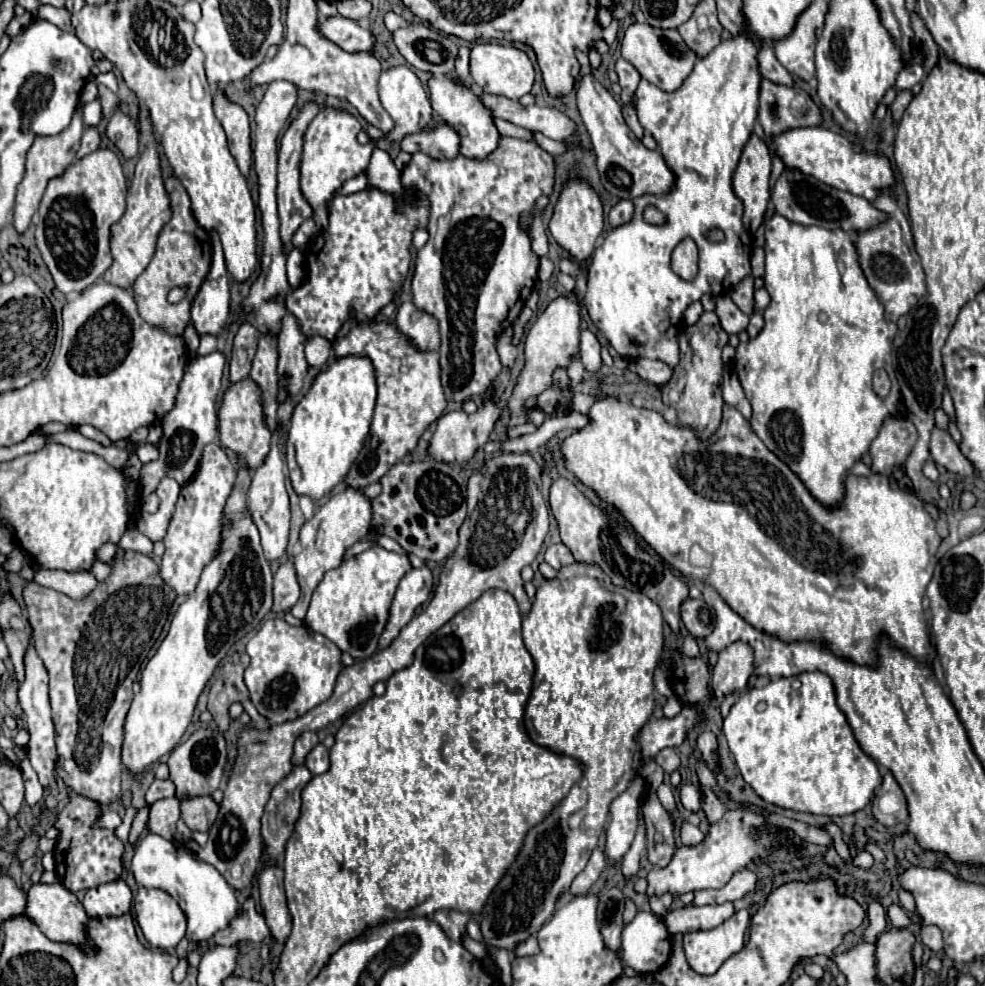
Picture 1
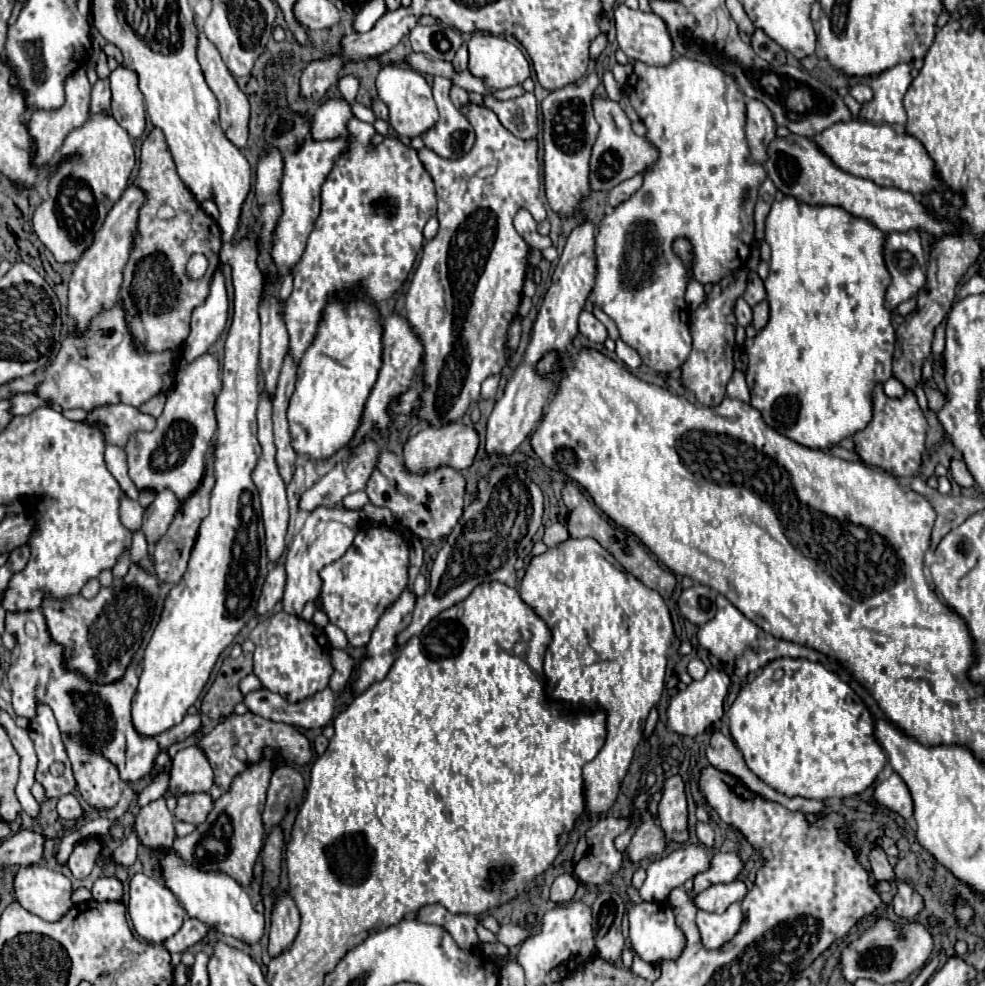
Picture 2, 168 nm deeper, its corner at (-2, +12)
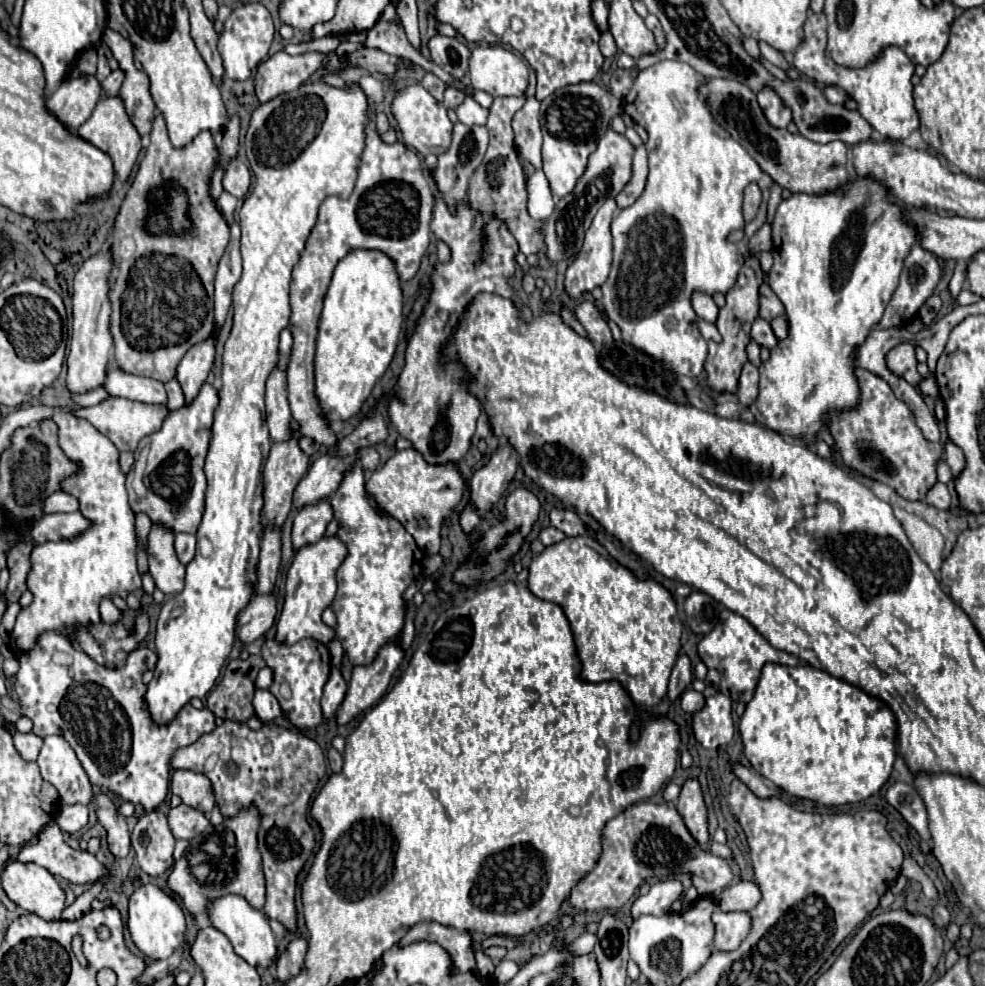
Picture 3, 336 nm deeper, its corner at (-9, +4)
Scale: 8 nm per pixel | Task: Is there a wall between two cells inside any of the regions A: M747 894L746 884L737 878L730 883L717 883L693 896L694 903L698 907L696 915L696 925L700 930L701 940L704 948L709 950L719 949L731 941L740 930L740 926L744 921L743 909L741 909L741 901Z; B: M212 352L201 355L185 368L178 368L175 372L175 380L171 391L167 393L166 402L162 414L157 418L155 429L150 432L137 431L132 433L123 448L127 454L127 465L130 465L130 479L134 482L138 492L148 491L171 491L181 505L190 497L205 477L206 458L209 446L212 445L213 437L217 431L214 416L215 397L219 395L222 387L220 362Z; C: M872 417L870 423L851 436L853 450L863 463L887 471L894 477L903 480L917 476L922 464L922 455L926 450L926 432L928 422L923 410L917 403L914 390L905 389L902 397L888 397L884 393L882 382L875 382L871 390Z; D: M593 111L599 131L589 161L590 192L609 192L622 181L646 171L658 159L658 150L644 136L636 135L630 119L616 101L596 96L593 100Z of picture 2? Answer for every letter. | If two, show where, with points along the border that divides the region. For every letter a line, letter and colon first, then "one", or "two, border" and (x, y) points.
A: two, border (740, 902), (732, 902), (721, 912), (699, 910)
B: one
C: one
D: one

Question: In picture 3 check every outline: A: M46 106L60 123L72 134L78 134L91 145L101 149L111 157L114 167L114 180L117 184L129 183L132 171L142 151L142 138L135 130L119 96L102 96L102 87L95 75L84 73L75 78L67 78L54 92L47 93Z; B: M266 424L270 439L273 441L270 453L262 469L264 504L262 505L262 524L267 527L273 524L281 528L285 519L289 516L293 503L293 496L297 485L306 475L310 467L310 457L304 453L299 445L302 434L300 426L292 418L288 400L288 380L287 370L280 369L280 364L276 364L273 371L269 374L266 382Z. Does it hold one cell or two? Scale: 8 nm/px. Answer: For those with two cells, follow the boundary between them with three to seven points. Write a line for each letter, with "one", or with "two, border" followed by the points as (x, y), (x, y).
A: two, border (101, 95), (92, 112), (76, 129), (76, 133)
B: two, border (291, 417), (289, 420), (290, 434), (288, 437), (285, 440), (273, 442)

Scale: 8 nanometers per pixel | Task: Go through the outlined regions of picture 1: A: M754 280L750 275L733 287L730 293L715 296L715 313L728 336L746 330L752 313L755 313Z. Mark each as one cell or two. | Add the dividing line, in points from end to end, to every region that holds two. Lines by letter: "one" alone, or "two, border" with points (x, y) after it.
A: two, border (730, 293), (731, 300), (741, 310), (750, 315)

